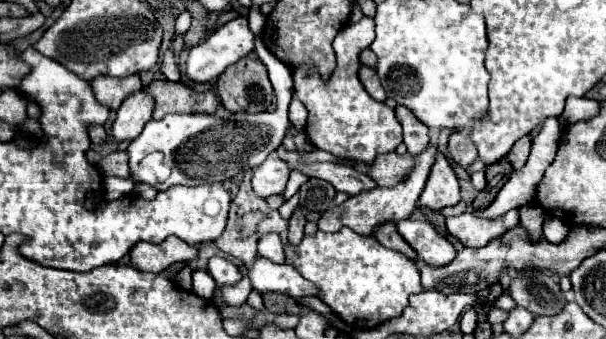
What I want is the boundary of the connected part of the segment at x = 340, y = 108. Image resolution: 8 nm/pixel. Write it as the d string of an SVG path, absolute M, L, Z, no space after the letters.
M362 16L358 22L346 24L333 41L338 66L328 82L322 82L316 70L308 74L308 68L298 68L292 76L294 96L308 108L308 124L304 130L310 136L312 144L338 158L354 158L366 164L370 164L376 154L392 152L402 142L402 126L396 120L394 110L370 98L358 80L358 54L372 44L374 36L374 20Z

